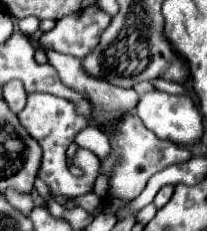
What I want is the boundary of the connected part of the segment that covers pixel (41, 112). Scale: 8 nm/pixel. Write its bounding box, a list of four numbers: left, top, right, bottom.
[19,93,99,197]

